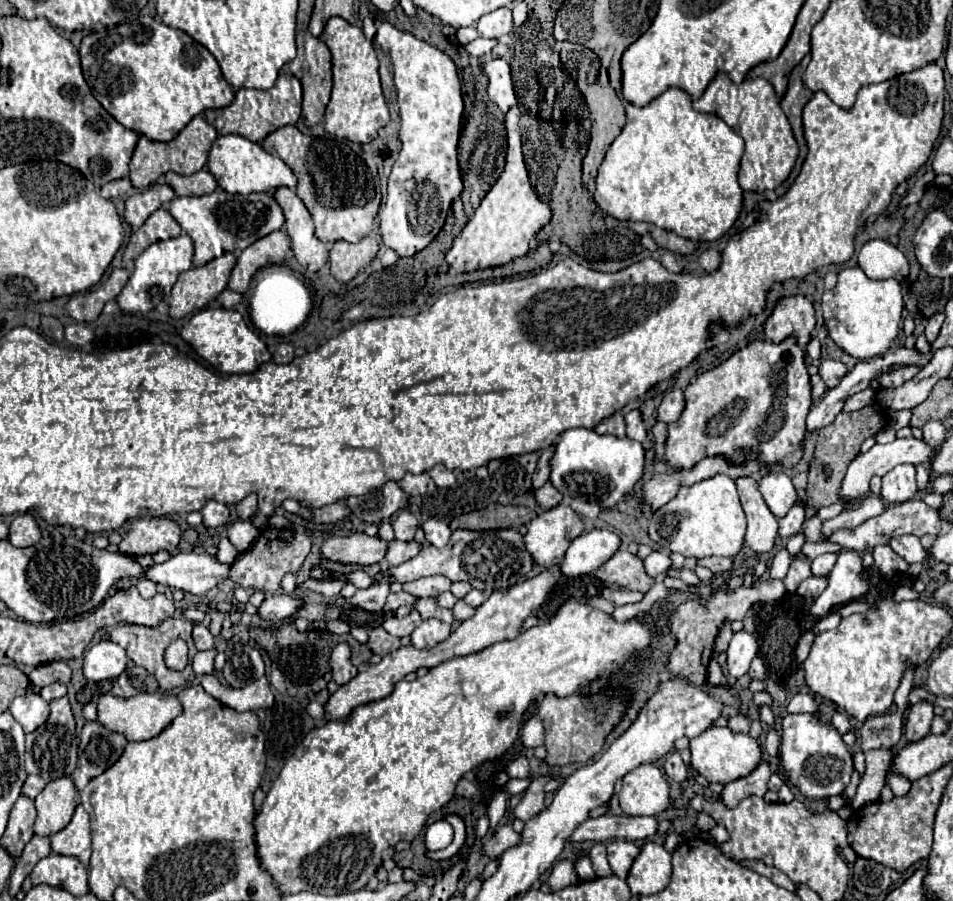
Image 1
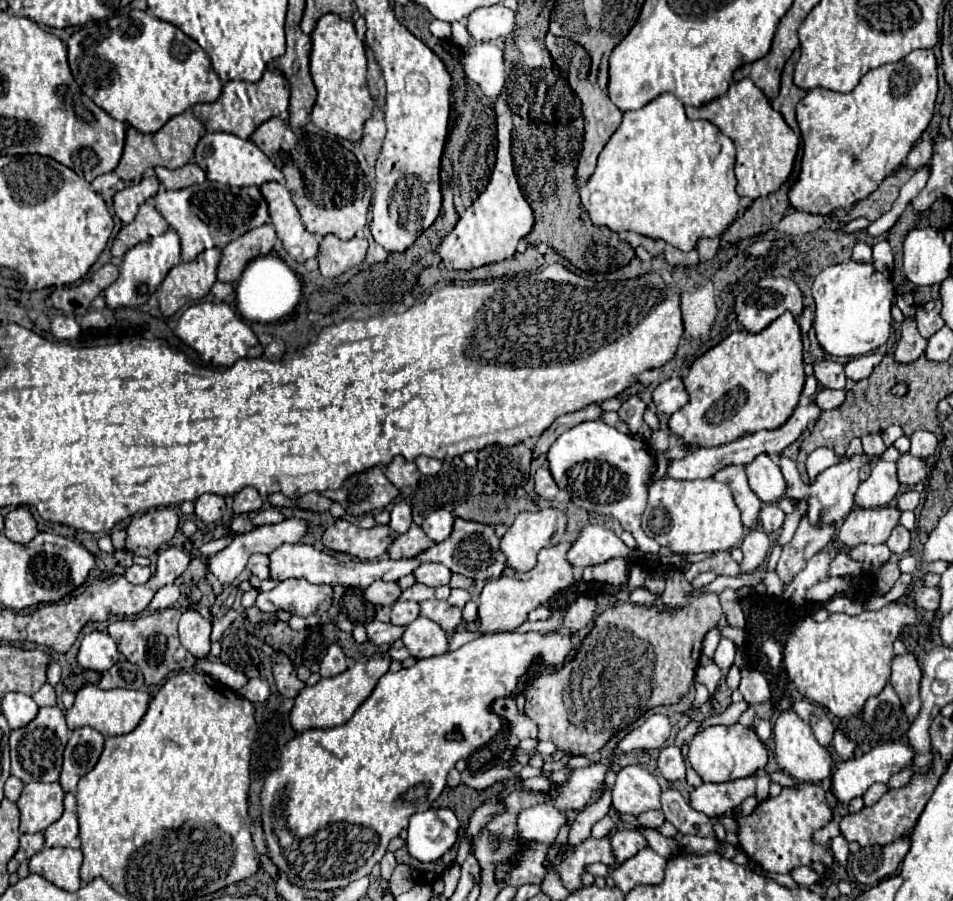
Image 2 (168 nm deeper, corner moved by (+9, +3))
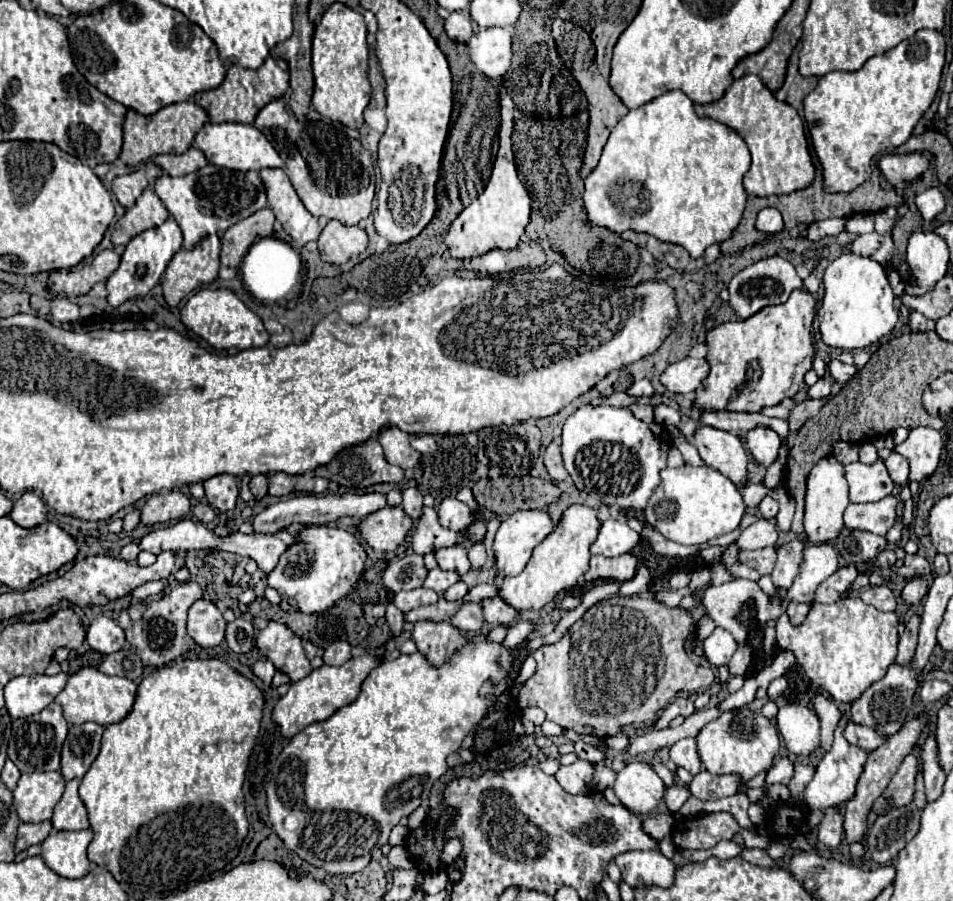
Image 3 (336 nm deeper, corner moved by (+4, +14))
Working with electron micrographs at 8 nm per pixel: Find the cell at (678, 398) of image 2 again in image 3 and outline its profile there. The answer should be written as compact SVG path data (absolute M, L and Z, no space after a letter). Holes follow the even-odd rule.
M686 356L680 362L670 364L662 374L662 384L672 394L694 394L694 390L702 384L702 380L708 376L710 366L706 358L690 358Z

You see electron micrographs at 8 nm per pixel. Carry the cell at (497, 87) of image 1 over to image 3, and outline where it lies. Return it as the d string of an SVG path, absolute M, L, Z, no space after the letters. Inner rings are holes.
M492 26L476 32L468 42L470 60L488 78L504 76L512 60L510 38L512 38L512 32L508 28Z

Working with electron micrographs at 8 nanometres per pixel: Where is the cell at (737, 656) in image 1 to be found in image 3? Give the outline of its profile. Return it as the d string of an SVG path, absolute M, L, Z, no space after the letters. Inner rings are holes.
M716 628L708 638L702 640L702 644L704 644L704 658L706 658L706 662L716 666L716 668L728 664L732 654L738 648L738 644L732 638L732 634L728 630L722 630L722 628Z

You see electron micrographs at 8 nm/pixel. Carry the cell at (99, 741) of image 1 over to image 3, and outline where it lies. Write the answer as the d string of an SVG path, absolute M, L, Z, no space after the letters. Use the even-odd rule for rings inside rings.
M84 722L80 726L70 726L68 736L62 744L60 772L64 780L82 778L100 752L100 738L104 726L96 722Z

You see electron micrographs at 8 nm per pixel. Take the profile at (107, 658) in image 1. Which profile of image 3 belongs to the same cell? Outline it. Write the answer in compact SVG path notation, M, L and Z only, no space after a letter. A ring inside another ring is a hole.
M98 616L88 628L86 642L100 654L112 654L118 652L126 640L124 630L116 624L116 620L108 616Z

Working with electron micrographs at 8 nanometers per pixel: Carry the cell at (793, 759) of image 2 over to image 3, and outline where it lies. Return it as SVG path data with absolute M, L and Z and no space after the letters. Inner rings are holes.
M786 704L778 710L776 720L786 748L796 756L808 756L820 746L820 720L812 708Z

